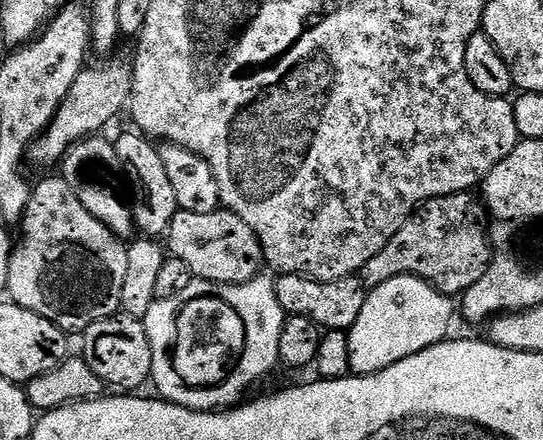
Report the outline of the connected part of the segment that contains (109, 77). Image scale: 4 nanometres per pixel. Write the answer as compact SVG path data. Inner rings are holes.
M115 60L112 64L93 64L84 67L83 72L77 74L77 82L73 82L69 94L65 94L47 131L31 144L30 163L35 163L39 168L47 168L43 170L54 169L51 168L54 164L55 167L62 165L63 156L74 144L88 139L92 134L102 133L102 128L122 108L124 111L128 107L131 99L131 64L123 60Z

